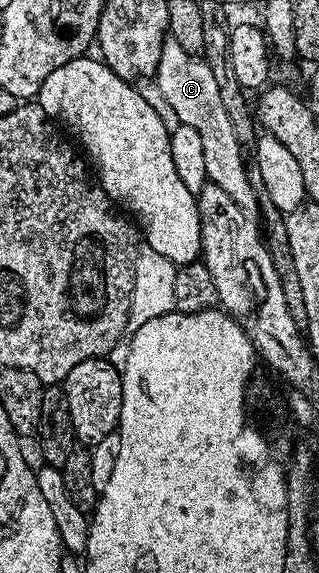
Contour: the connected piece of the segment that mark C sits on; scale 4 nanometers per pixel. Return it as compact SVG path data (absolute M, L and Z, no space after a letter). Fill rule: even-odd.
M168 40L160 52L157 82L163 100L178 117L177 121L200 132L207 179L213 185L224 188L224 192L228 192L228 196L232 196L236 204L253 207L256 202L256 189L254 190L255 183L250 177L248 161L246 162L245 156L242 155L244 147L236 136L236 128L224 108L224 100L220 100L220 89L216 86L215 77L212 76L208 64L201 57L184 52L180 44Z

